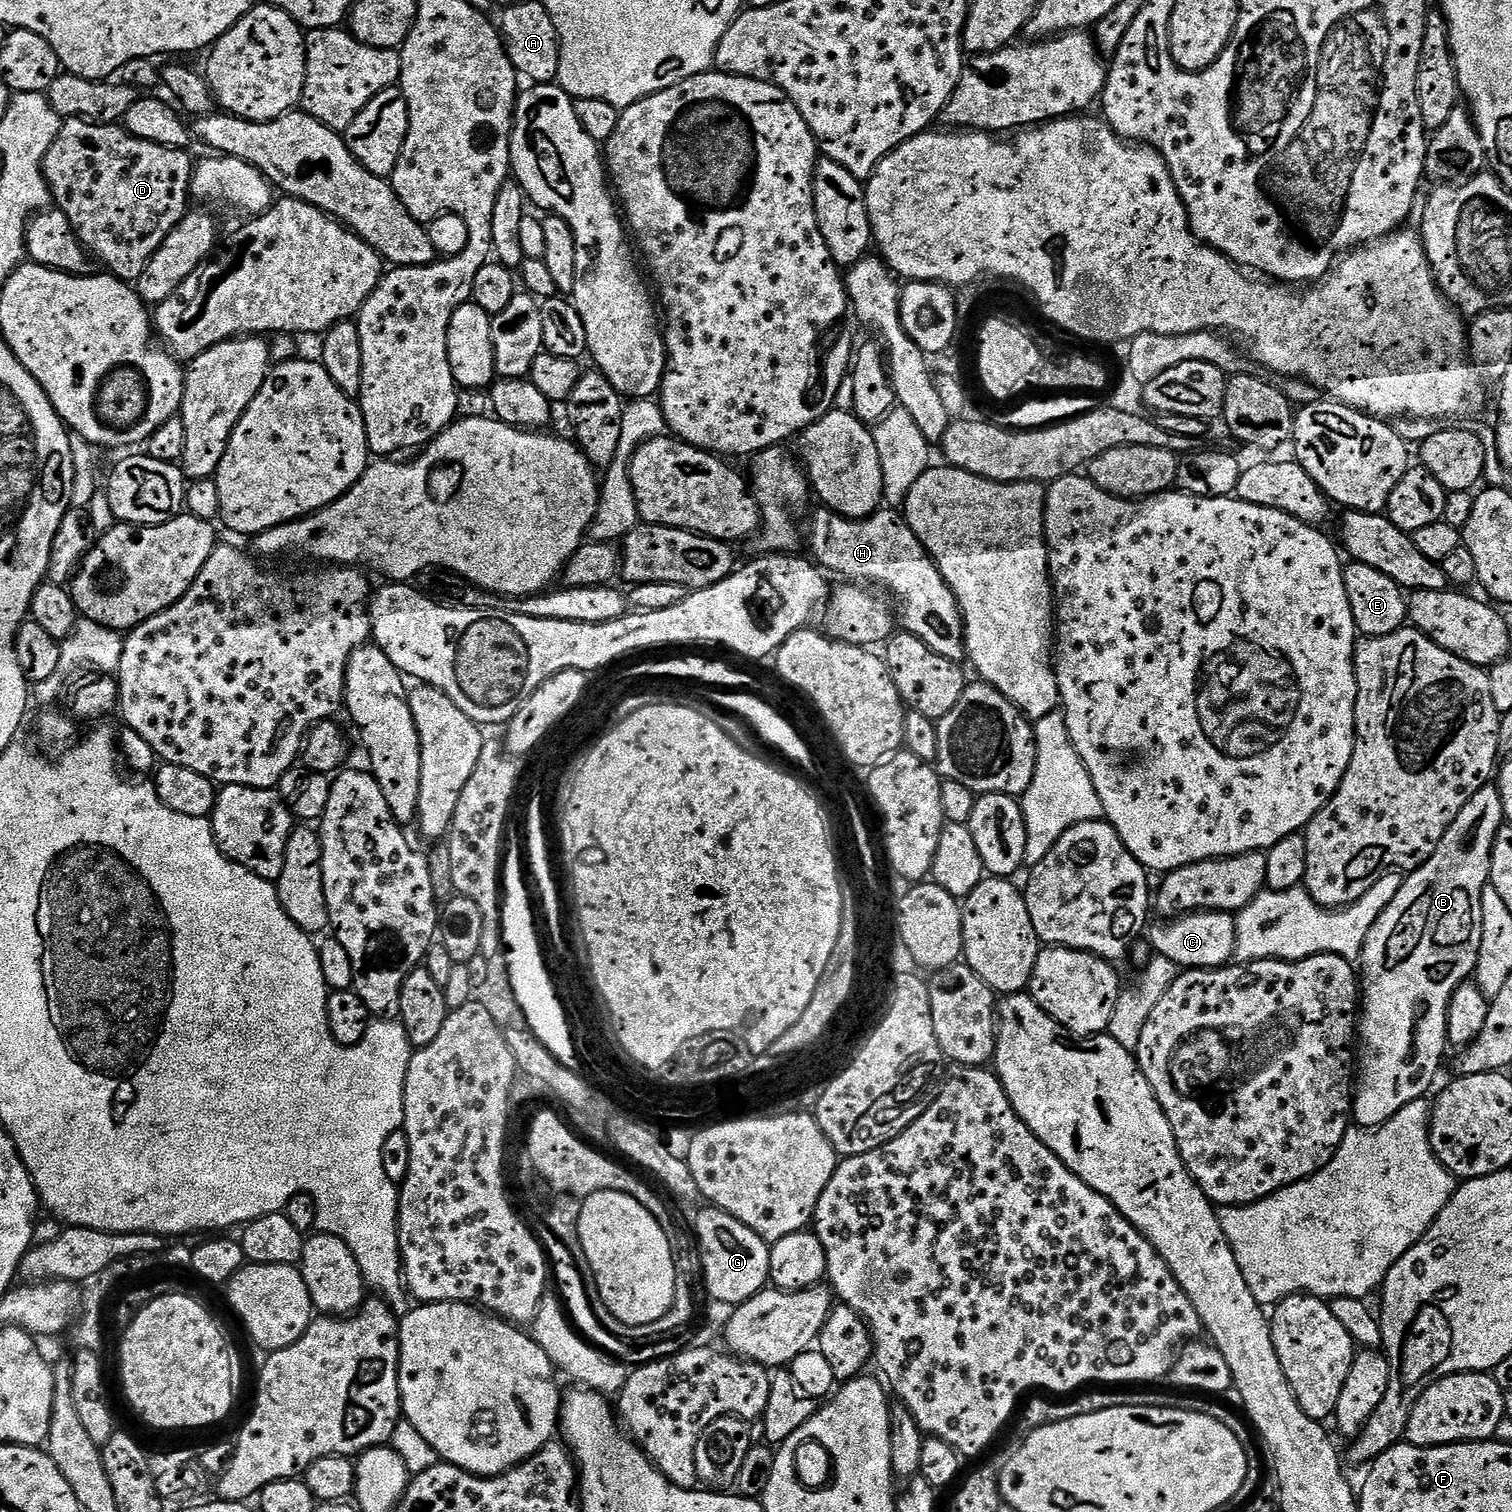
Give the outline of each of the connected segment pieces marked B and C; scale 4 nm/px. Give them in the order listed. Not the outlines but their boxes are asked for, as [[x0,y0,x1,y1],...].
[[1352,782,1505,1128],[1152,912,1236,969]]

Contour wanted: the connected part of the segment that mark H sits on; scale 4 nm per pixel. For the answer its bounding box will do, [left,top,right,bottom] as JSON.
[811,506,966,661]

